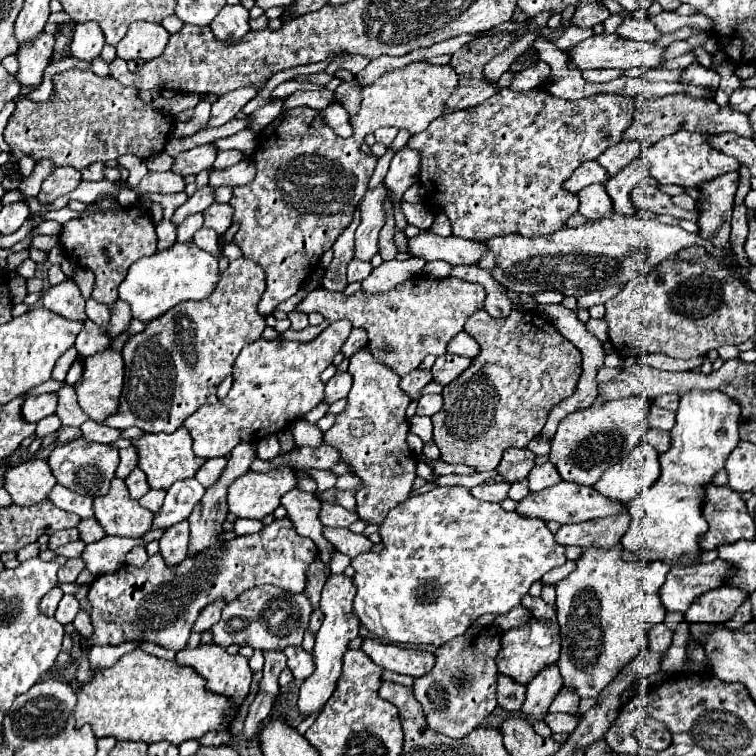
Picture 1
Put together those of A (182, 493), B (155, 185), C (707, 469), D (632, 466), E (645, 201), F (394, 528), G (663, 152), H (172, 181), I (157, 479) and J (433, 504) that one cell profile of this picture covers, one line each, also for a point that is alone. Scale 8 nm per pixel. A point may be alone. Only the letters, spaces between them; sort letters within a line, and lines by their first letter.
A
B H
C
D
E
F J
G
I

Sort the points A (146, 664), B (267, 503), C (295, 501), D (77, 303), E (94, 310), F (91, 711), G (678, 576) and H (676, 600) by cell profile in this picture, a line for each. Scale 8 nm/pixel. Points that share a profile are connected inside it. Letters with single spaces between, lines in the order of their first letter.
A F
B
C
D
E
G H

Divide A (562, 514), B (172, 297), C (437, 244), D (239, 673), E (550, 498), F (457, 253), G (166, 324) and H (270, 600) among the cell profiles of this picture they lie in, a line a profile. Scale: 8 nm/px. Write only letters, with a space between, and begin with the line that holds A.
A E
B
C F
D
G
H

